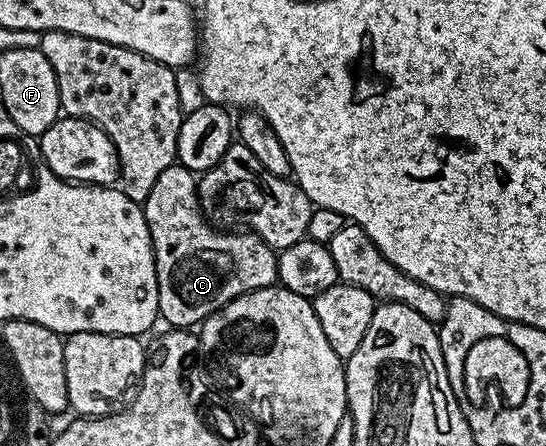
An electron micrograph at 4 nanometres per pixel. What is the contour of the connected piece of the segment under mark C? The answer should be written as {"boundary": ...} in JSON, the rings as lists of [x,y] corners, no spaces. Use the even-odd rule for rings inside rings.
{"boundary":[[[180,163],[167,167],[167,171],[159,175],[159,180],[155,182],[155,187],[151,187],[151,195],[147,195],[143,208],[153,244],[153,258],[159,283],[157,312],[160,320],[166,321],[166,326],[200,326],[211,314],[219,312],[224,305],[231,303],[231,299],[278,284],[277,253],[256,233],[213,228],[201,211],[195,175],[190,169],[184,169]]]}

